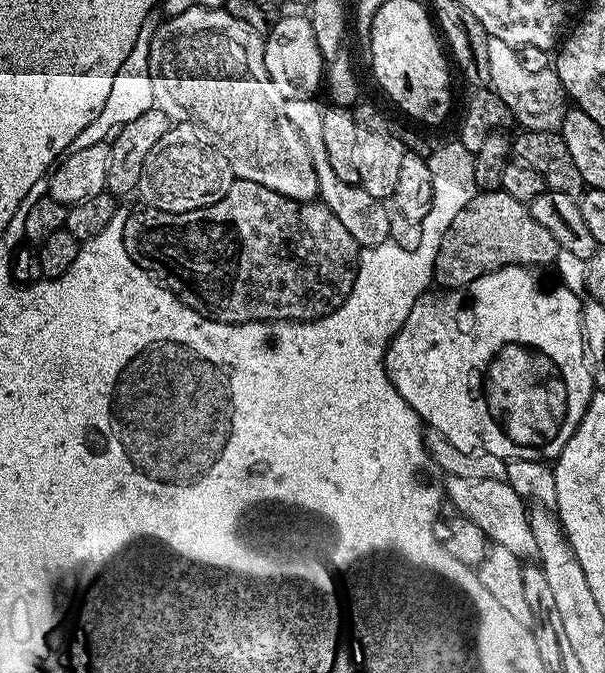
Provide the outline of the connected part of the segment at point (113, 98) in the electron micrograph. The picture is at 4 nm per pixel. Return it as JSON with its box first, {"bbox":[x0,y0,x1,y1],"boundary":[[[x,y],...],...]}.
{"bbox":[65,7,164,154],"boundary":[[[154,7],[150,10],[143,19],[142,27],[138,30],[138,39],[134,42],[134,47],[130,50],[129,57],[125,62],[122,62],[122,67],[118,70],[117,77],[113,81],[113,89],[110,90],[110,95],[106,100],[106,105],[103,106],[98,117],[90,122],[90,126],[86,126],[81,134],[78,134],[74,140],[67,144],[65,148],[66,154],[74,154],[75,151],[86,150],[87,147],[96,146],[100,143],[105,143],[109,136],[120,126],[126,122],[134,121],[139,115],[144,114],[146,110],[155,107],[154,88],[151,85],[150,79],[150,43],[153,41],[153,36],[157,32],[160,23],[163,23],[164,12],[161,7]]]}

